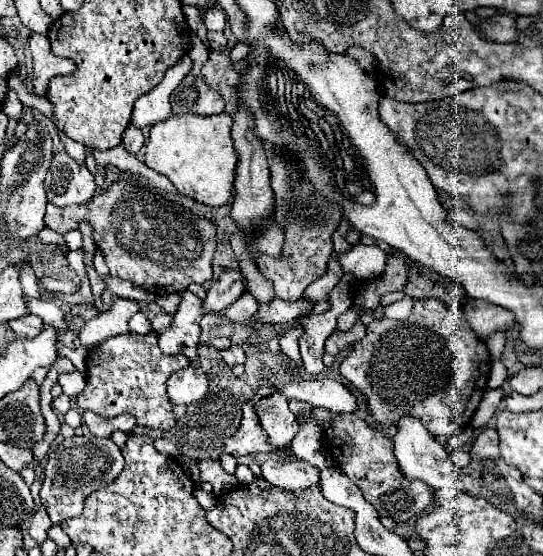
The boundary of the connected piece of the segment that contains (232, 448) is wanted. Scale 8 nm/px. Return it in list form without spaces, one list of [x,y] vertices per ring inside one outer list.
[[[244,403],[242,407],[242,423],[234,437],[224,443],[224,453],[234,457],[245,456],[252,453],[271,452],[272,447],[266,443],[264,431],[260,429],[258,417],[252,409],[252,403]]]

